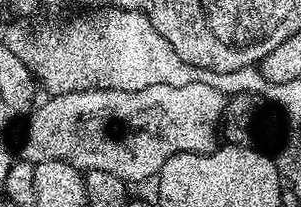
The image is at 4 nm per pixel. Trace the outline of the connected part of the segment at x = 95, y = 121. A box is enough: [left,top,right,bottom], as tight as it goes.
[18,82,226,184]

